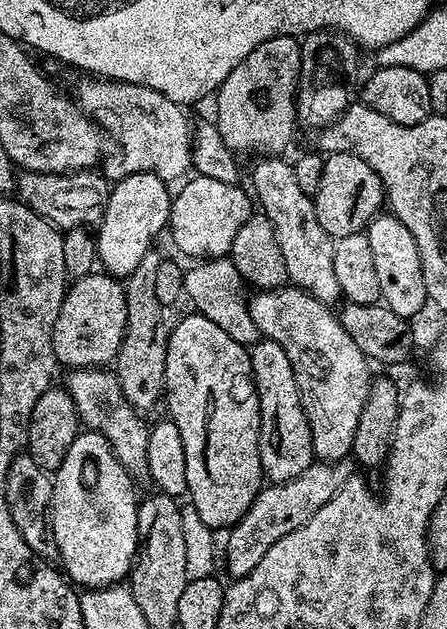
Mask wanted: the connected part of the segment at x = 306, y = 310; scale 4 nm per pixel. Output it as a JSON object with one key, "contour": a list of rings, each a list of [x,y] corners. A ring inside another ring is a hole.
{"contour":[[[283,285],[259,290],[257,294],[249,300],[251,317],[259,332],[276,341],[288,353],[288,361],[292,361],[315,456],[322,461],[347,458],[354,450],[356,427],[360,425],[364,401],[368,401],[372,378],[370,359],[345,332],[339,316],[302,288]]]}

